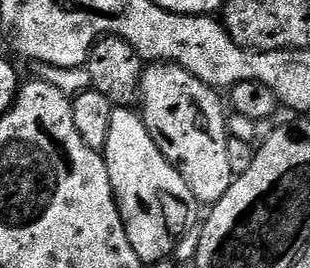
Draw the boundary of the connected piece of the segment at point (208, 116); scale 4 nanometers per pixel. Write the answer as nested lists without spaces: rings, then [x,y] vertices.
[[[156,62],[147,65],[142,71],[140,91],[142,122],[148,128],[152,140],[156,140],[162,155],[177,168],[182,179],[188,184],[192,196],[200,204],[219,202],[236,177],[228,164],[228,140],[231,137],[228,129],[228,110],[224,102],[222,107],[222,102],[218,98],[221,98],[219,91],[214,87],[204,85],[200,79],[192,76],[192,72],[172,62]]]

